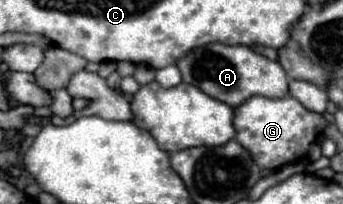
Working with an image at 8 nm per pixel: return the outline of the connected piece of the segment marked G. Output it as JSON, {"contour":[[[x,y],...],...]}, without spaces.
{"contour":[[[249,97],[245,103],[235,107],[235,117],[233,117],[235,139],[243,147],[247,147],[247,151],[251,151],[251,157],[255,159],[255,163],[259,163],[261,169],[269,171],[305,157],[309,147],[319,141],[319,135],[323,133],[325,125],[327,121],[323,115],[307,111],[293,97],[283,97],[283,99]]]}

